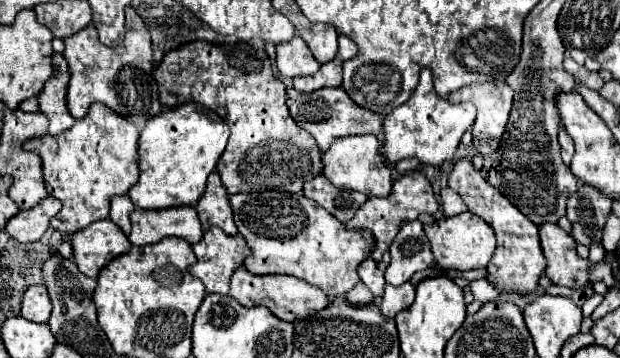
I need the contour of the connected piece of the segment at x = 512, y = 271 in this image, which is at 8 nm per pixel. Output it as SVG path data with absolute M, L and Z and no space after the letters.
M460 159L450 177L448 177L448 187L454 189L464 203L468 205L468 211L482 217L496 233L496 251L490 261L488 269L488 281L492 281L496 287L502 287L504 291L516 291L516 293L532 293L538 287L538 279L546 269L546 257L540 247L540 237L538 237L538 227L530 223L498 189L494 189L478 169L474 169L470 159Z

